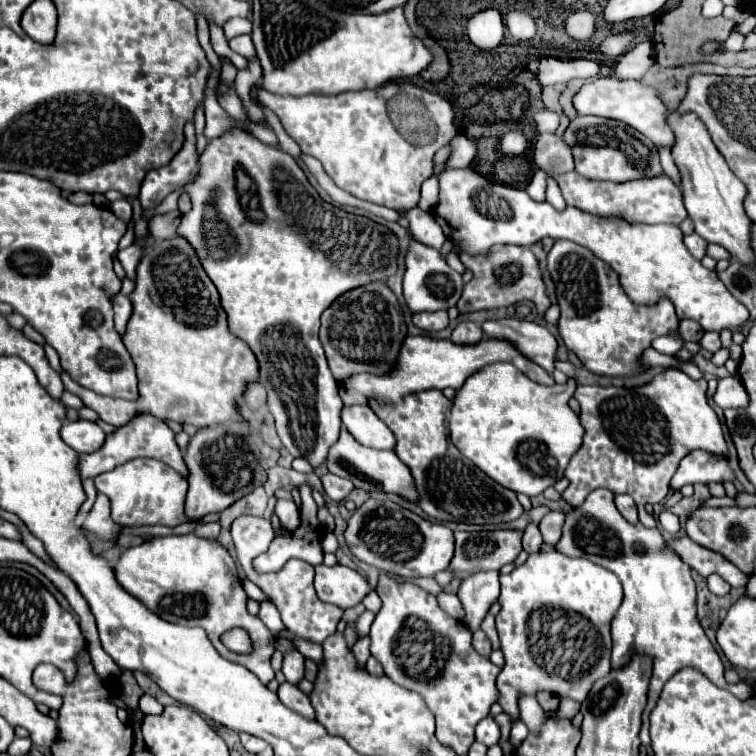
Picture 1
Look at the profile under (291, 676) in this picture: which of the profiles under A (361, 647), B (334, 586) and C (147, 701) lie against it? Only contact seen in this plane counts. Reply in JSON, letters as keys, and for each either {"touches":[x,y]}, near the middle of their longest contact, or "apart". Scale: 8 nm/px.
{"A":"apart","B":"apart","C":"apart"}

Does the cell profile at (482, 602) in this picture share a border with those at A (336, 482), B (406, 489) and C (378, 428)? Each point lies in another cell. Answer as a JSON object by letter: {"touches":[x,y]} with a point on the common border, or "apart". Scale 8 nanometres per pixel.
{"A":"apart","B":"apart","C":"apart"}

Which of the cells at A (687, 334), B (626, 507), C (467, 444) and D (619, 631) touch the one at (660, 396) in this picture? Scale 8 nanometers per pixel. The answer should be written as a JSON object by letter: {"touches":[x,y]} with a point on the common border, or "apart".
{"A":"apart","B":{"touches":[633,500]},"C":{"touches":[579,447]},"D":{"touches":[591,492]}}

